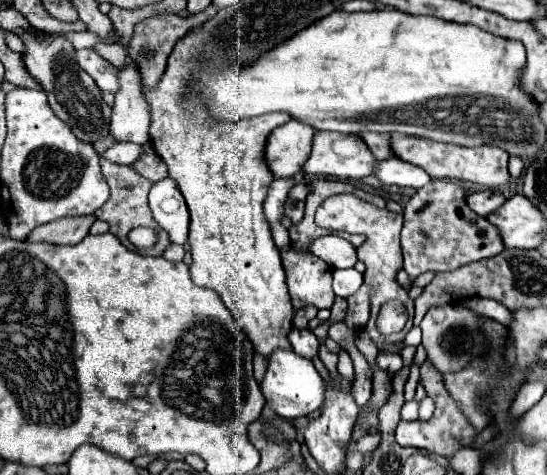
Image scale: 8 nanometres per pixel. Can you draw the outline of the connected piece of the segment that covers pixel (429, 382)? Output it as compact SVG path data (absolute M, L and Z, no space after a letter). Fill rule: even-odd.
M426 361L420 365L420 385L426 389L428 395L432 395L432 399L436 403L436 411L434 411L432 419L428 419L428 421L400 421L396 427L396 441L402 447L416 447L416 449L424 449L428 453L436 453L442 457L452 457L458 449L472 445L472 441L476 437L474 427L468 423L468 419L464 419L462 411L458 411L456 403L444 389L442 375L438 371L434 371L434 367L430 367L430 363L426 363Z

